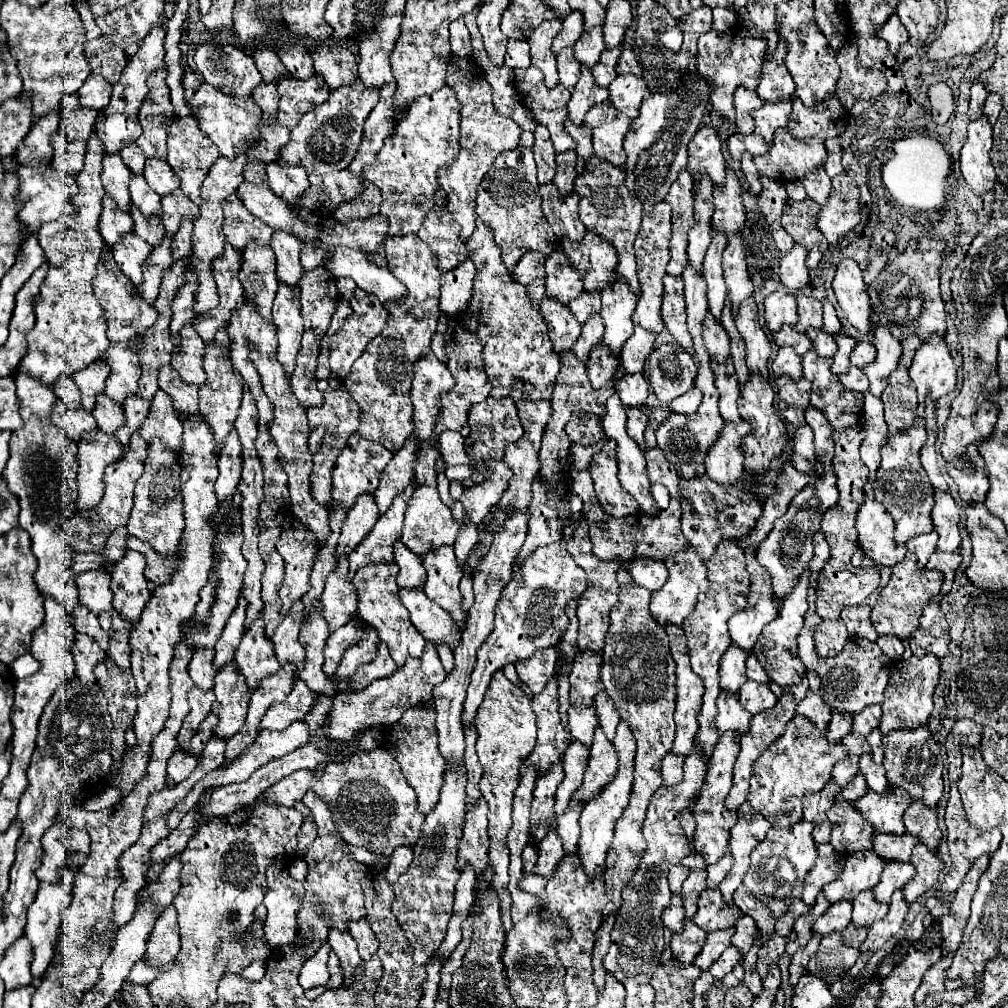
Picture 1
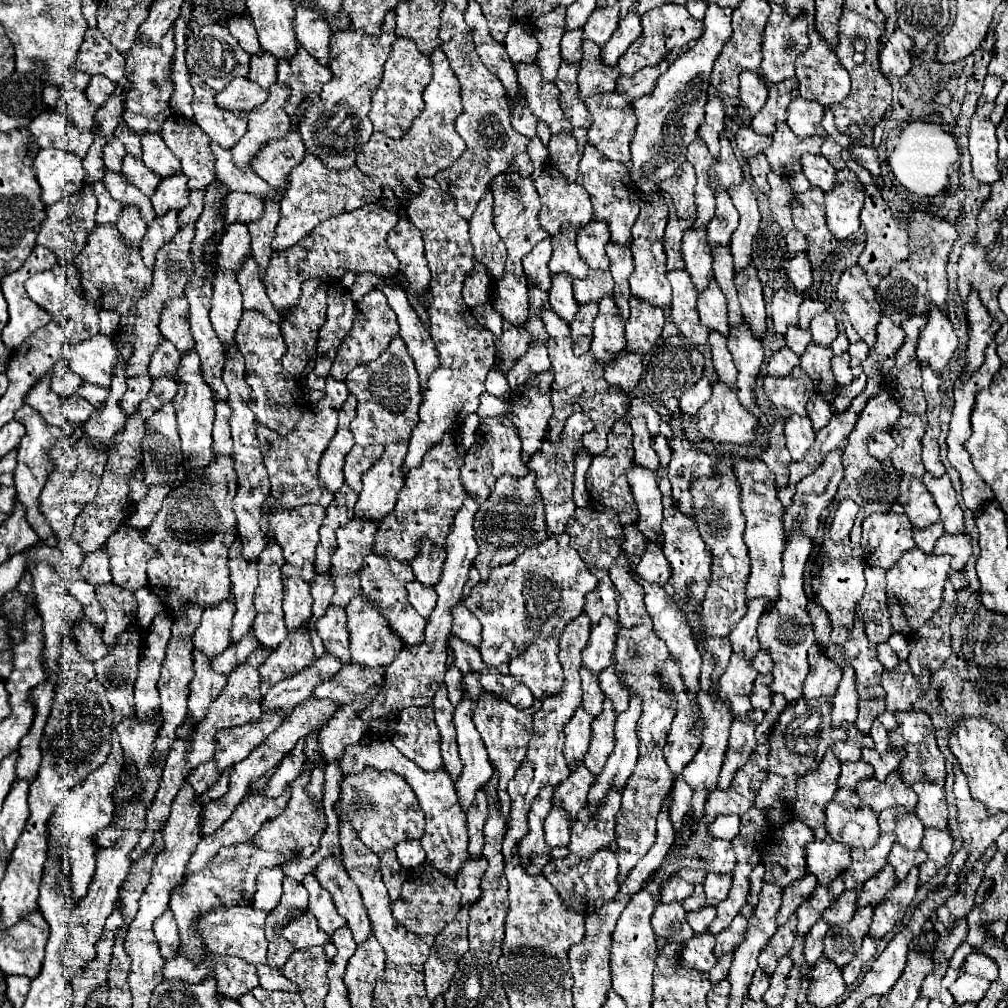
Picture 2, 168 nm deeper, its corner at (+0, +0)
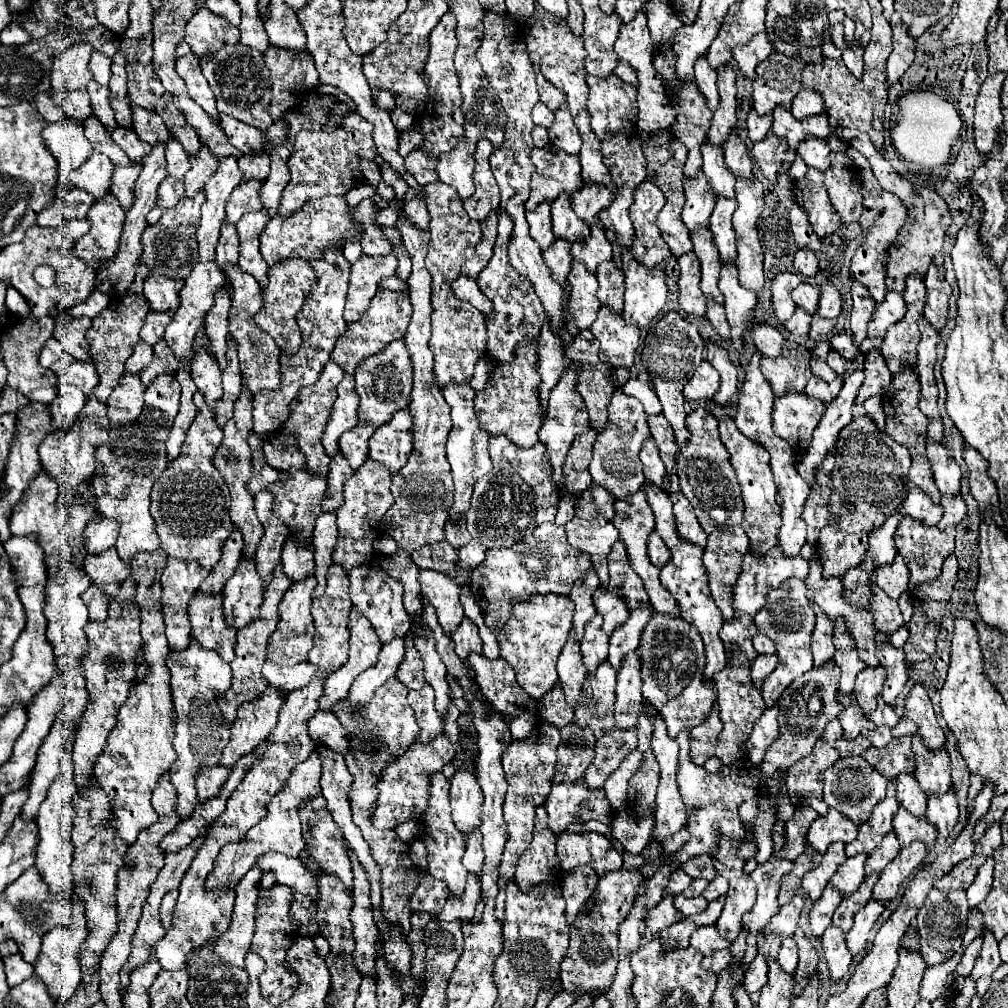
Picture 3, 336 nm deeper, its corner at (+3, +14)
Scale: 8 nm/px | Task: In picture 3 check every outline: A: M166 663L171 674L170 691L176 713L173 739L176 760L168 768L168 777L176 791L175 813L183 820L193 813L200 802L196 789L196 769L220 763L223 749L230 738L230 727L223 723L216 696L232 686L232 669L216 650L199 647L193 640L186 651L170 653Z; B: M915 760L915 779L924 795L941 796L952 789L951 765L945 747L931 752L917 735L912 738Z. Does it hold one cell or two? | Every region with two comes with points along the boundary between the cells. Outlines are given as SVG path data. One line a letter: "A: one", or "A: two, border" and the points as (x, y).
A: one
B: one

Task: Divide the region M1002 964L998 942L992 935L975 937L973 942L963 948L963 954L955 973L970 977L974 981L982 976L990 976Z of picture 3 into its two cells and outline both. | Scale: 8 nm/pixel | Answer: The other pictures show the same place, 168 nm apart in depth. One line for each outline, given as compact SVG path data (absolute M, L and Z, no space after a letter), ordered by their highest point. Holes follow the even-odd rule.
M990 934L984 935L983 939L982 953L977 957L970 975L970 978L974 981L979 980L982 976L991 977L991 974L1002 964L998 942Z
M983 936L975 937L973 942L963 948L963 954L959 965L956 966L955 973L963 977L970 977L975 961L977 961L977 957L982 953L983 941Z

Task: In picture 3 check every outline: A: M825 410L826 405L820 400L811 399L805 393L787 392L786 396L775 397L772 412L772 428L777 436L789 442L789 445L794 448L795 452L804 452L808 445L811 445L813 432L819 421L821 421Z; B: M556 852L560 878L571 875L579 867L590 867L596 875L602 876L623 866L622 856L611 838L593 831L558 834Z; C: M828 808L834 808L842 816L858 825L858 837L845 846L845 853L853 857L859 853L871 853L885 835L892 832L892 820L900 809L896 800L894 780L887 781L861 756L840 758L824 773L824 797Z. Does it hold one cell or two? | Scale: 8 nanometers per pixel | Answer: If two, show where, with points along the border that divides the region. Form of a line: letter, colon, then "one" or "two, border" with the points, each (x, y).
A: one
B: one
C: two, border (888, 781), (885, 794), (872, 808), (870, 818), (858, 825)

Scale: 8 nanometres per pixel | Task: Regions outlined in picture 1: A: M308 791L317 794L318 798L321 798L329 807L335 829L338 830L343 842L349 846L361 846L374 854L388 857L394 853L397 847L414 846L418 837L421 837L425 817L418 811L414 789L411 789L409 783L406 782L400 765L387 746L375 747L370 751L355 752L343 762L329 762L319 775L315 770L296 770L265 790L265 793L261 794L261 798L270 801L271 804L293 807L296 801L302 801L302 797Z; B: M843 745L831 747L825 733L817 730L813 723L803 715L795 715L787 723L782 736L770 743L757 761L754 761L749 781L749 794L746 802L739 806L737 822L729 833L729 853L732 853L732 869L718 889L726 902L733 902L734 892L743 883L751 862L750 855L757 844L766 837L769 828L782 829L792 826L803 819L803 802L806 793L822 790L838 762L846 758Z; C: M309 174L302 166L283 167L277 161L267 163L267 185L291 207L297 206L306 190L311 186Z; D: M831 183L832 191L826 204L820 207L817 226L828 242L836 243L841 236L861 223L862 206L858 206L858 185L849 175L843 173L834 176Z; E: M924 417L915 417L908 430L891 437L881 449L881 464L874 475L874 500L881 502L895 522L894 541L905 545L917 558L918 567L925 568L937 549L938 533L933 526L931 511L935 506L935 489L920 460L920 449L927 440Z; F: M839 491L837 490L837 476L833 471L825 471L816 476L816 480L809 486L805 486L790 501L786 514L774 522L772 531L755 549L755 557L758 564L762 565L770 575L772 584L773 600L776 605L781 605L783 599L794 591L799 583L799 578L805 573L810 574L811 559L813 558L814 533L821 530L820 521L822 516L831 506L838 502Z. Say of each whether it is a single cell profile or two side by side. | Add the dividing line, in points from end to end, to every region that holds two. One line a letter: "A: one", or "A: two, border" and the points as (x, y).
A: one
B: two, border (748, 799), (751, 807), (771, 826)
C: one
D: one
E: two, border (934, 529), (919, 533), (904, 544)
F: one

